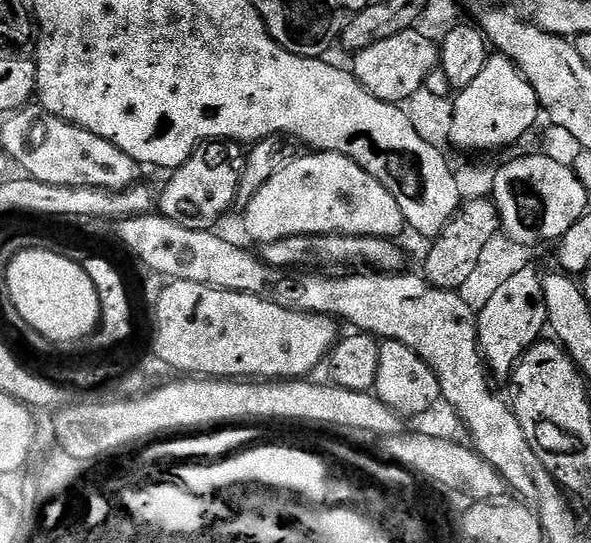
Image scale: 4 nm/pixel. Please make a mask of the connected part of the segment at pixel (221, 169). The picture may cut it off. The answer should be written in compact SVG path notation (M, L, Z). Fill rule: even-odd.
M213 140L196 148L180 168L168 175L171 177L167 185L157 192L158 215L185 226L185 230L212 231L215 223L231 207L236 207L244 159L244 145L230 140Z

